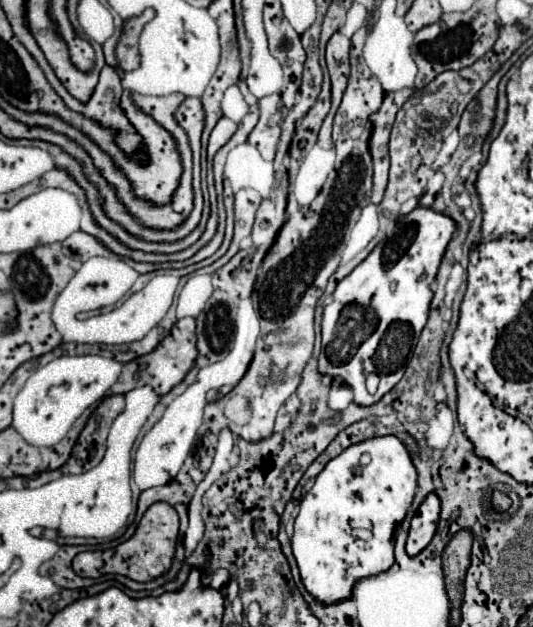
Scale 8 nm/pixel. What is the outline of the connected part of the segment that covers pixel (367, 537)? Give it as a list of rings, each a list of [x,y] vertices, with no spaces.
[[[393,435],[373,437],[357,443],[327,463],[321,475],[317,475],[313,489],[307,491],[301,499],[301,509],[295,519],[295,533],[291,537],[301,581],[313,599],[323,605],[335,605],[339,601],[351,599],[351,591],[357,581],[369,575],[379,575],[395,563],[395,529],[397,523],[405,519],[415,491],[417,471],[411,463],[407,447]]]

